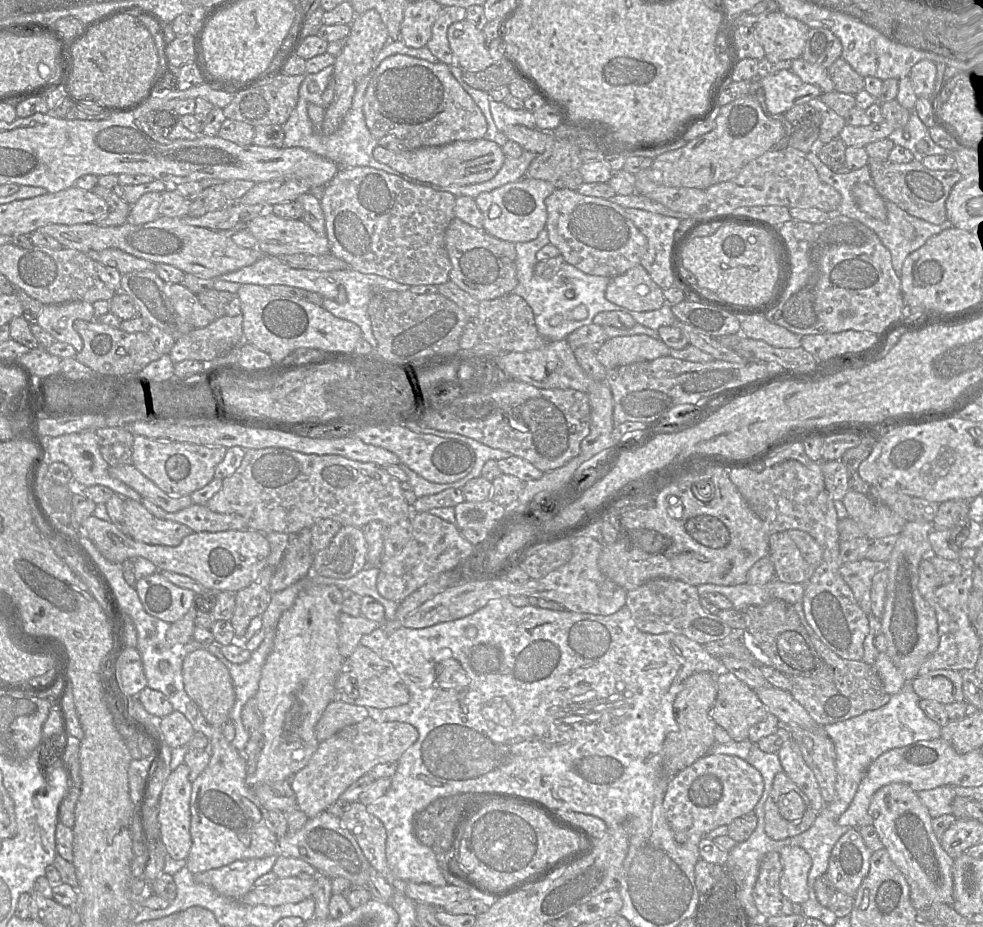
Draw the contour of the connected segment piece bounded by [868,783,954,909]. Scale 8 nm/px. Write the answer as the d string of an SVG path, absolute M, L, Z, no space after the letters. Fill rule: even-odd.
M904 783L885 785L874 793L868 813L884 848L888 851L891 860L903 873L909 884L910 899L913 907L924 909L936 902L952 905L954 858L946 853L941 846L940 839L934 834L932 817L928 808L918 797L917 792Z

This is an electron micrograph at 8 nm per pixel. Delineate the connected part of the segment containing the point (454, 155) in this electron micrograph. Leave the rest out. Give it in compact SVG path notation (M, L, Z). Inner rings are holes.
M484 140L454 141L442 146L430 146L408 152L394 152L380 145L373 151L374 158L396 171L421 181L439 186L471 185L491 179L505 160L501 147Z

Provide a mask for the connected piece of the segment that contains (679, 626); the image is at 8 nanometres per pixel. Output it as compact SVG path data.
M669 578L652 579L628 590L625 605L630 610L637 628L645 633L674 633L705 645L727 637L732 628L724 623L717 614L707 612L700 604L696 586Z

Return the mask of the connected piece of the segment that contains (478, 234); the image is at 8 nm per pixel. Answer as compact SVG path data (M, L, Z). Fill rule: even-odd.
M455 217L446 228L444 243L451 263L449 281L476 301L507 295L517 286L514 243L492 237L482 229L471 227Z

